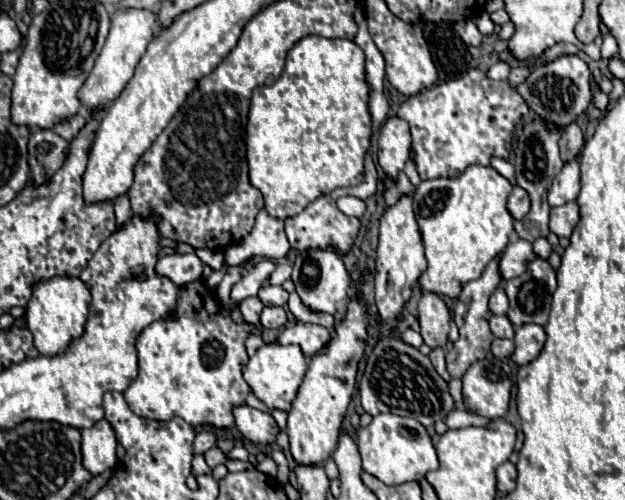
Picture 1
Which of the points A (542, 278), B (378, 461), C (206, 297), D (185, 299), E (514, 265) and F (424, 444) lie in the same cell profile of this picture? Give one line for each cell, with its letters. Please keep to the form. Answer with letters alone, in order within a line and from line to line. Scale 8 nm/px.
A
B F
C D
E

